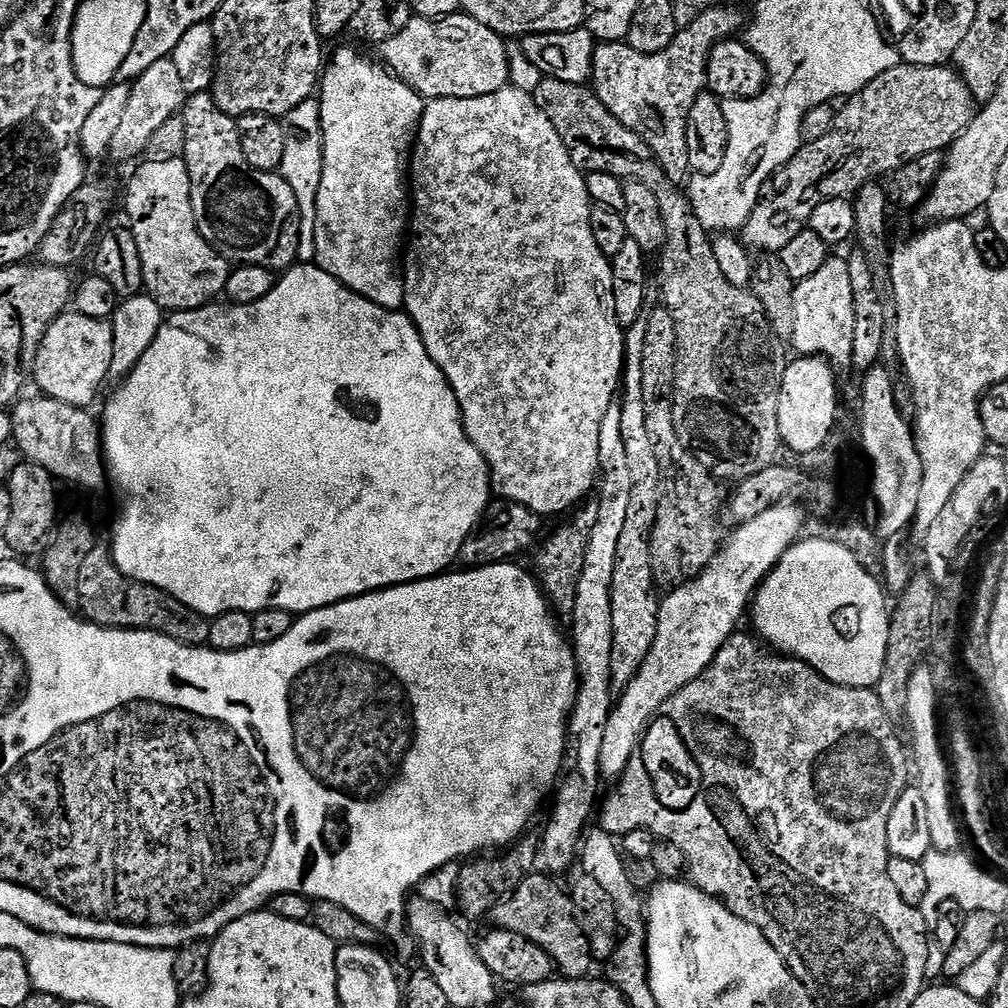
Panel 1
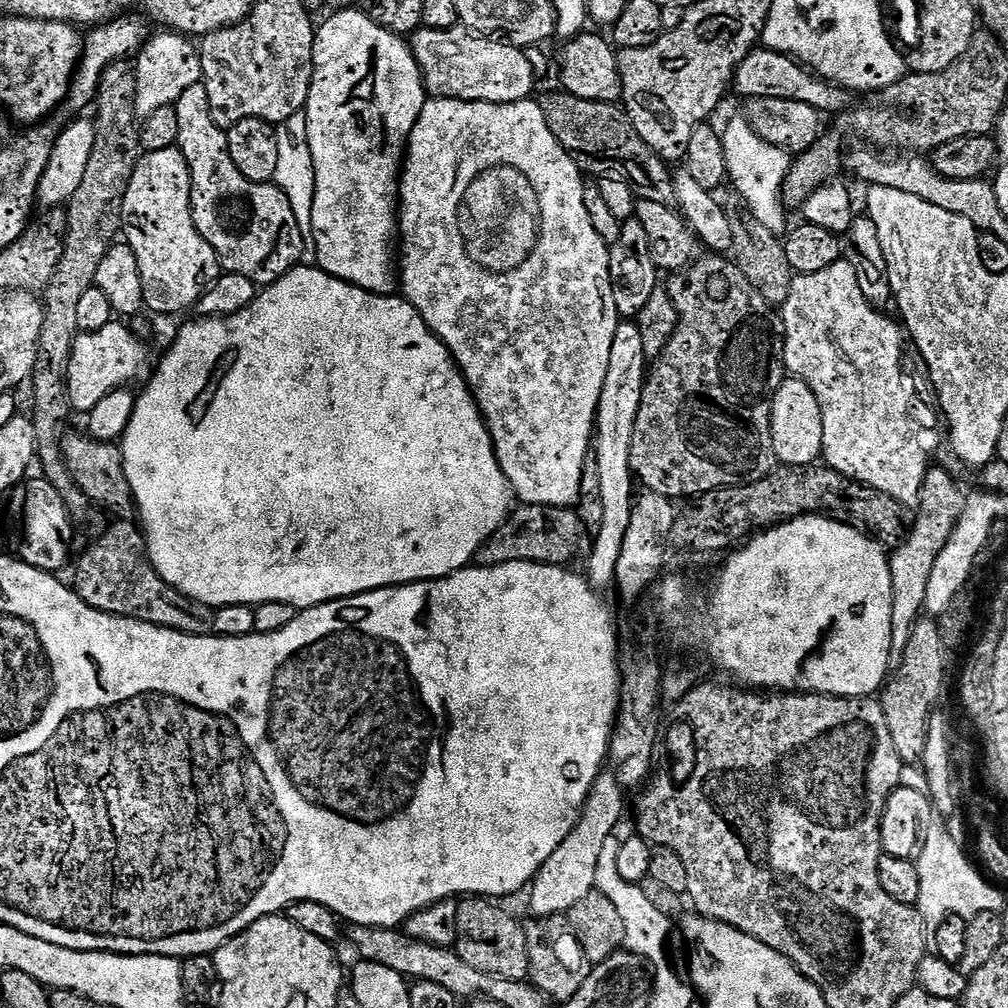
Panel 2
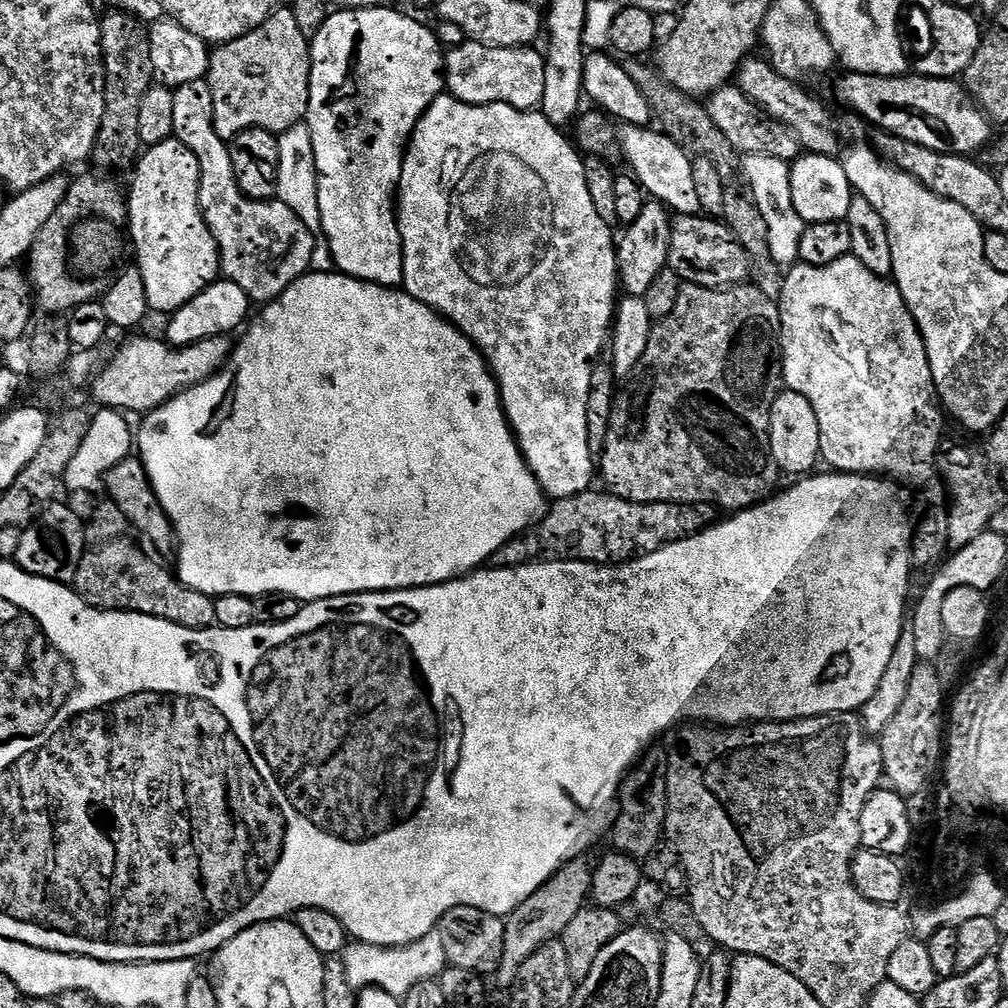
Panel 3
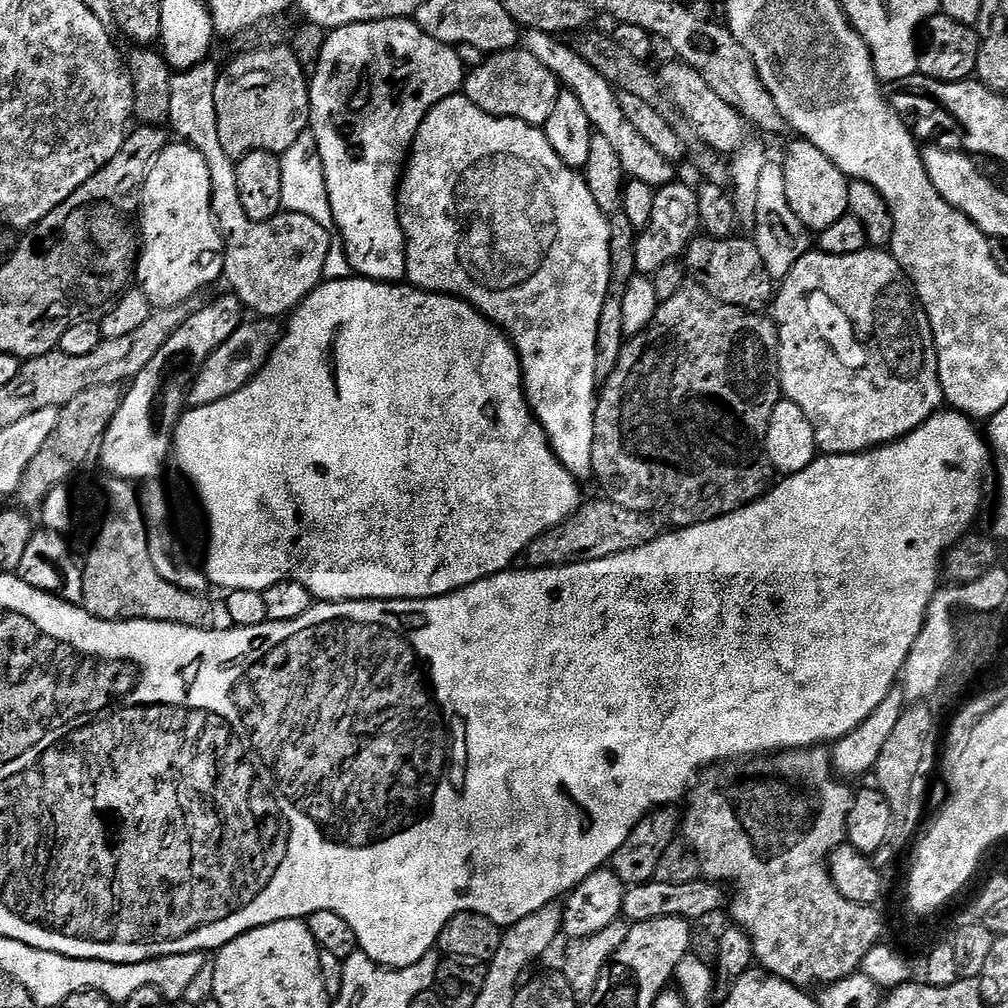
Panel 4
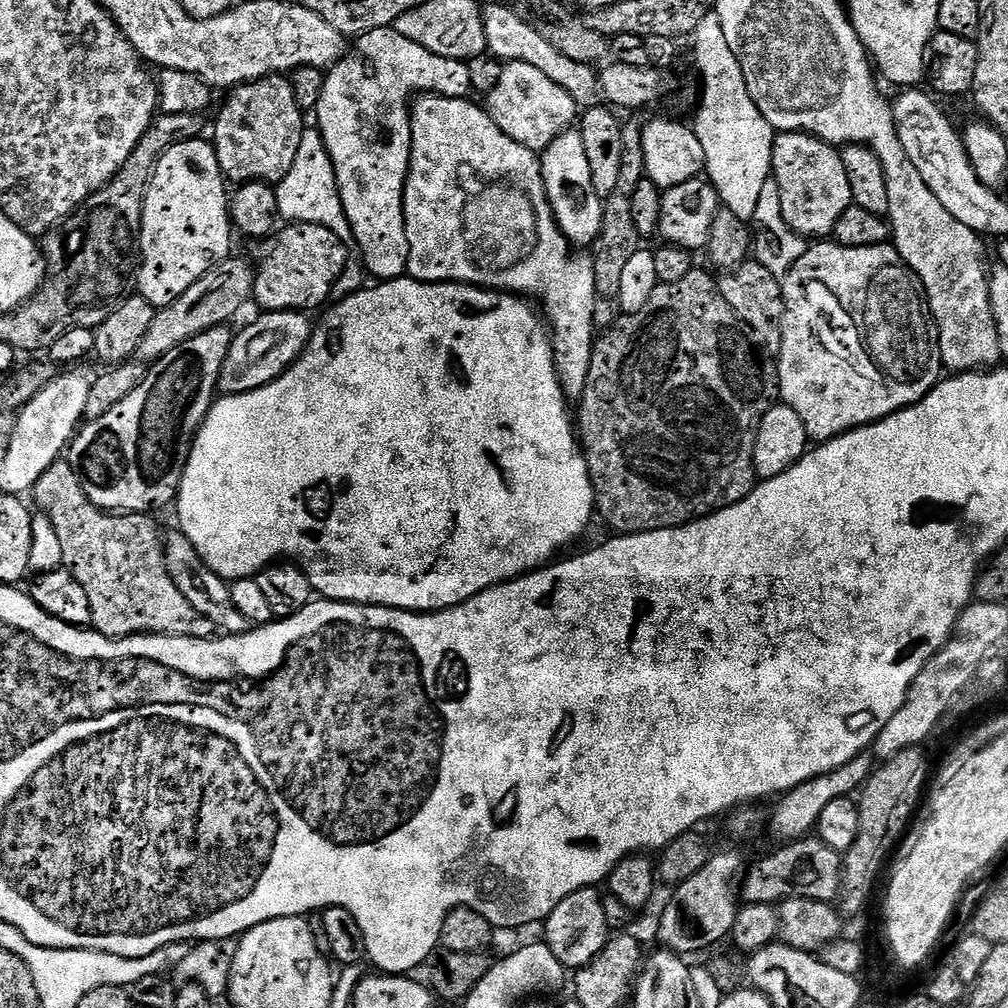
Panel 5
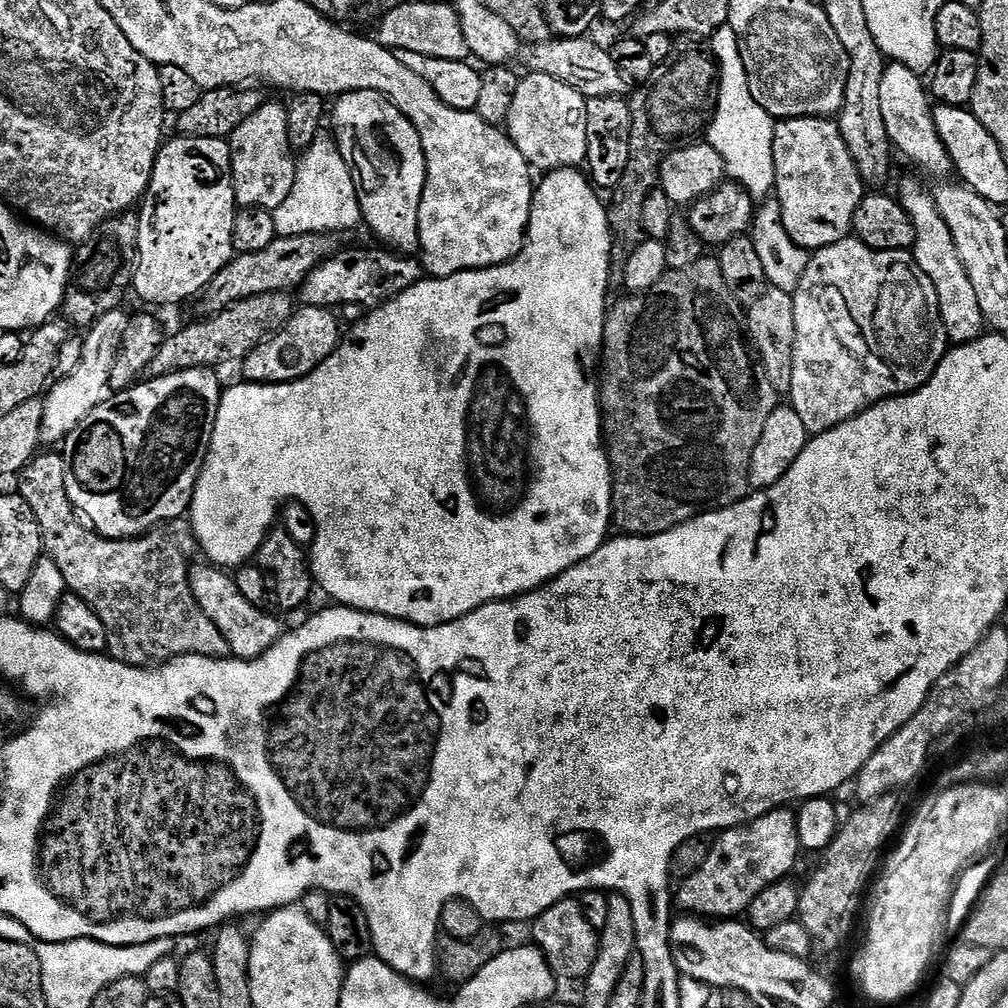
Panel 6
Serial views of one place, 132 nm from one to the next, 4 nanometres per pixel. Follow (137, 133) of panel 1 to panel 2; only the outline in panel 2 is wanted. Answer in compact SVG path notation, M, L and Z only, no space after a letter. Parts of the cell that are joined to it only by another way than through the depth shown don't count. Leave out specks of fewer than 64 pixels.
M171 30L161 33L161 36L153 35L134 60L136 114L140 118L154 114L154 110L162 110L162 106L176 105L182 93L202 80L202 62L197 45L189 37Z

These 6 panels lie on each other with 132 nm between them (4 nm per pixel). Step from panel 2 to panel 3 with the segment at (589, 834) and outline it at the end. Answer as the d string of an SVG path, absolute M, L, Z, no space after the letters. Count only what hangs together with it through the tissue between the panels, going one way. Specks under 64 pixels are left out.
M584 858L568 861L504 920L504 957L498 969L498 977L504 986L511 985L522 964L543 944L564 933L574 914L578 914L589 903L593 865L586 861Z

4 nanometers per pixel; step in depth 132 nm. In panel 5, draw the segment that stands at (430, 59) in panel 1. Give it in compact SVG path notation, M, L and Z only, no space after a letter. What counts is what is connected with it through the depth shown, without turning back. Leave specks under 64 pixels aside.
M507 61L501 70L498 84L492 92L487 93L486 100L488 117L496 123L498 130L537 154L543 153L550 142L569 131L578 120L574 98L570 98L570 94L566 94L558 82L550 82L542 70L526 66L526 62Z

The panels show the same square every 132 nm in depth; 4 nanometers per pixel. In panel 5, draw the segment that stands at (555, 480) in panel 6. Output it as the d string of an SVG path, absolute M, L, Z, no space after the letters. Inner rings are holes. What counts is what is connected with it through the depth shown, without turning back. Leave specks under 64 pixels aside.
M569 130L563 132L554 142L550 142L550 146L545 148L542 155L540 156L540 169L544 175L544 185L548 191L548 201L552 207L552 213L556 215L556 225L564 231L564 236L576 246L584 246L580 244L592 244L595 245L600 238L600 227L602 226L602 214L604 213L604 201L601 200L600 196L594 190L594 182L590 182L590 162L586 162L586 146L582 146L582 134L579 130ZM407 274L398 280L385 280L375 286L377 288L364 288L361 292L352 292L345 300L338 301L336 305L333 303L327 309L329 312L321 318L320 324L318 320L313 327L312 340L306 346L306 350L277 380L246 394L221 395L213 403L212 409L208 411L208 417L204 420L204 425L200 428L200 433L196 435L196 441L192 444L192 453L180 483L180 495L174 501L174 509L176 508L176 516L180 519L179 531L183 532L186 538L190 538L202 562L206 562L206 566L210 566L210 570L214 570L214 574L218 574L223 580L231 582L247 576L255 578L263 568L268 567L277 558L294 558L298 567L310 578L313 589L323 599L350 604L375 604L382 608L401 608L404 612L441 612L464 604L470 598L482 594L482 590L492 588L496 584L517 580L518 577L527 576L529 572L535 572L537 568L547 565L555 557L552 556L555 552L562 551L575 536L580 536L587 530L592 516L594 520L596 491L592 488L592 475L588 472L588 463L578 439L577 429L574 427L573 417L572 420L568 417L569 401L565 397L563 386L560 385L560 374L556 370L556 357L549 329L538 315L537 309L535 312L528 305L531 303L527 299L510 292L476 288L472 284L427 284L421 280L413 280Z

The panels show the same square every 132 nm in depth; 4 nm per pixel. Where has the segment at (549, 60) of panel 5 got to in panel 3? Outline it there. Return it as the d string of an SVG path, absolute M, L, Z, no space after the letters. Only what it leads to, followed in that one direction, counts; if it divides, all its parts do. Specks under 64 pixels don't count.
M632 124L619 129L623 159L628 159L631 175L653 200L659 200L665 208L682 216L701 215L698 194L694 191L693 157L684 147L674 142L663 131L651 132L651 127L635 128Z

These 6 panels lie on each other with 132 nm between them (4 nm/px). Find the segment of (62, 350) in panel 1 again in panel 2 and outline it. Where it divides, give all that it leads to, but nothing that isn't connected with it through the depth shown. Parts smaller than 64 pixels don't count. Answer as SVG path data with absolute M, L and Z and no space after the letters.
M113 322L102 326L102 330L79 333L73 343L67 376L69 402L77 413L87 414L106 398L106 394L129 387L133 383L131 380L139 376L149 375L152 356L140 340L143 339L124 322Z

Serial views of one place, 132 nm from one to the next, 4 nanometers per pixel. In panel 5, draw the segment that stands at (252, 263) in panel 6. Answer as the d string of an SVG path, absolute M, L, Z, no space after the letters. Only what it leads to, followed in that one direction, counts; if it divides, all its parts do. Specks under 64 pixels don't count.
M229 258L215 264L205 276L194 282L194 286L190 286L190 290L186 290L186 294L182 294L182 298L157 311L154 322L150 322L150 330L146 330L146 338L142 338L142 346L138 346L136 351L141 361L161 360L170 354L170 350L174 350L174 346L182 346L182 342L206 330L232 322L228 320L234 319L243 310L244 303L253 299L252 291L256 282L255 267L247 259L236 259Z

